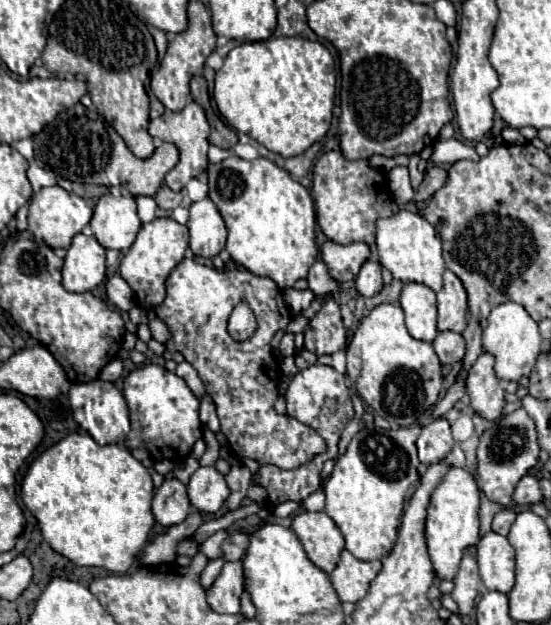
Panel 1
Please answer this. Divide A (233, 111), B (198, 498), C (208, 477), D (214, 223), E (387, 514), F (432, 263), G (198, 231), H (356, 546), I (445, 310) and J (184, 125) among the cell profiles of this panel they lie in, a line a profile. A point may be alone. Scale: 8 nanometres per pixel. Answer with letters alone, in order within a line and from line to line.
A
B C
D G
E H
F
I
J

